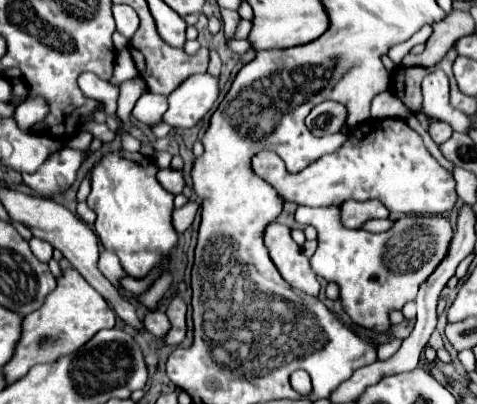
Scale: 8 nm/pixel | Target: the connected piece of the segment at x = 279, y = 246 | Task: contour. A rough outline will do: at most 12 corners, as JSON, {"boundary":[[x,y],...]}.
{"boundary":[[270,223],[264,241],[294,289],[318,295],[320,283],[290,229]]}

